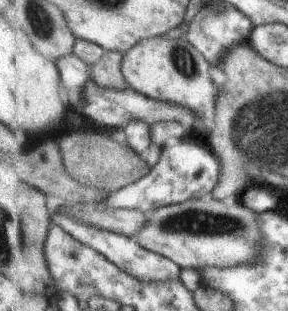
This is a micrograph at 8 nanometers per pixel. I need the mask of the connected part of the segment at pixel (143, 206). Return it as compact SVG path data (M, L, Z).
M195 137L174 140L162 149L161 157L145 177L121 187L119 191L110 193L109 199L101 199L105 207L112 209L139 210L141 213L155 212L166 206L181 204L192 199L210 197L217 187L221 165L218 154L205 149L201 141Z

